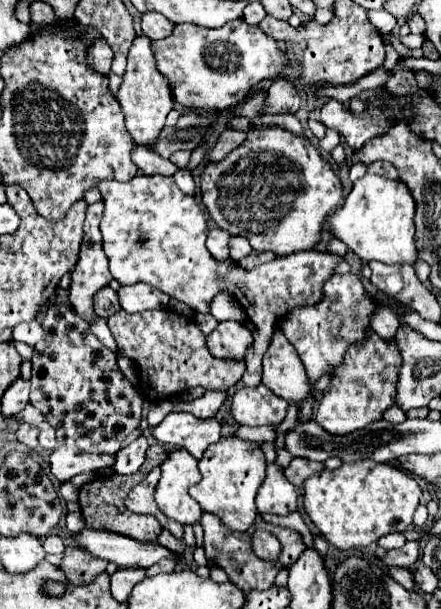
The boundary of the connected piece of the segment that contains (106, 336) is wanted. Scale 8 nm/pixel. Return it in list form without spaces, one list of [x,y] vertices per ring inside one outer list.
[[[97,318],[97,322],[93,322],[93,324],[91,324],[91,332],[101,340],[101,344],[105,344],[109,350],[117,352],[117,342],[115,342],[115,338],[113,338],[111,330],[107,328],[107,320]]]

